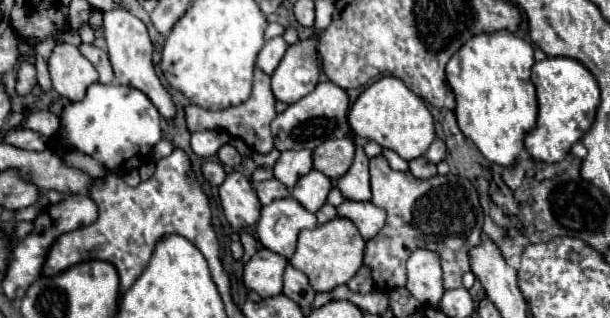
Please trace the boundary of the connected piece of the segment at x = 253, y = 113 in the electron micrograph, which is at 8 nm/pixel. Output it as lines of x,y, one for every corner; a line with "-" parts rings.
260,69
254,71
254,89
248,101
244,101
238,107
230,107
230,109
222,109
222,111
206,111
202,107
196,105
186,105
186,123
190,131
204,131
204,129
224,129
234,137
240,137
246,141
246,145
254,151
254,153
270,153
274,149
274,139
270,133
270,123
276,117
276,97
270,89
270,77
264,75

